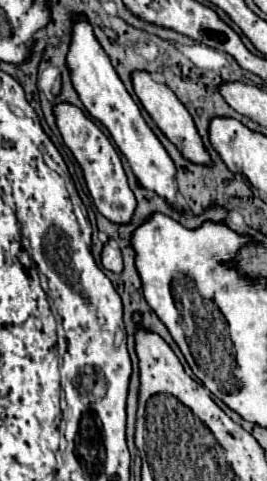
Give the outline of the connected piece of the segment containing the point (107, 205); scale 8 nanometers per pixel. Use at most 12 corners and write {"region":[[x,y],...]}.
{"region":[[57,105],[57,127],[99,213],[129,223],[137,199],[121,159],[79,107]]}

